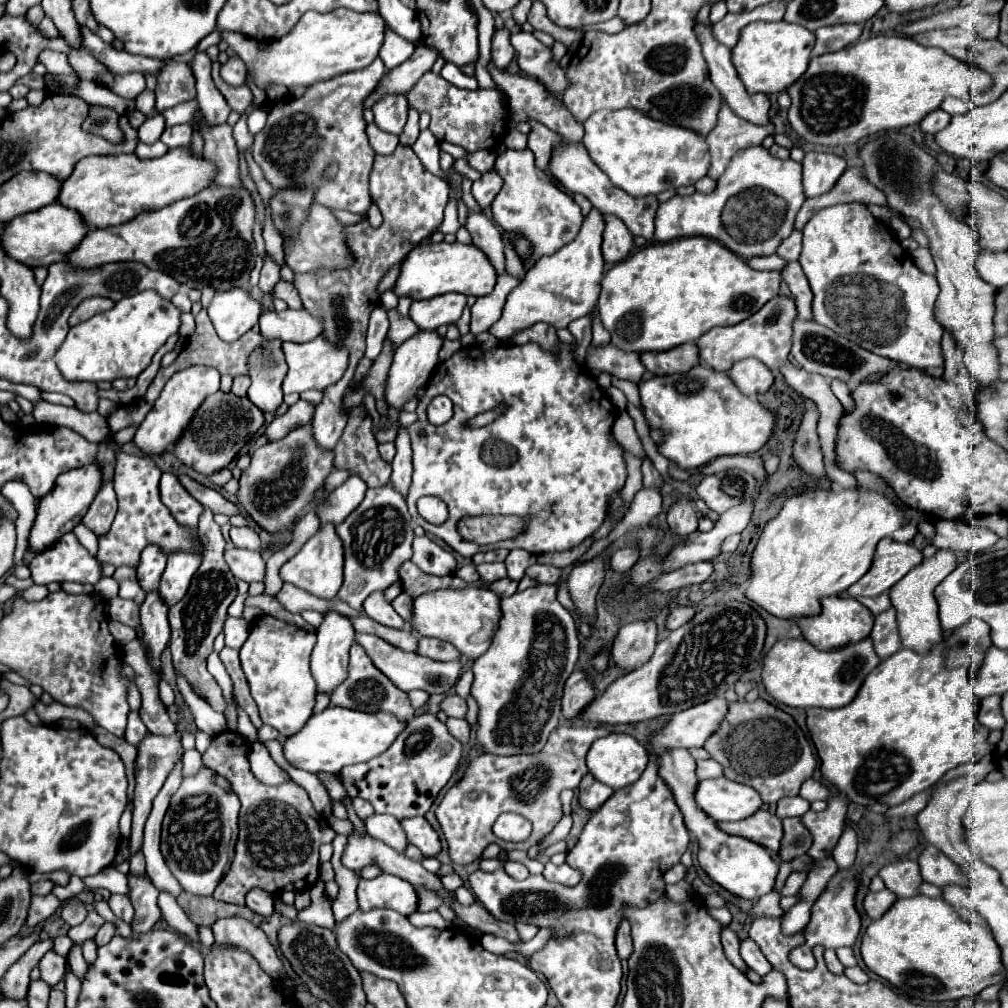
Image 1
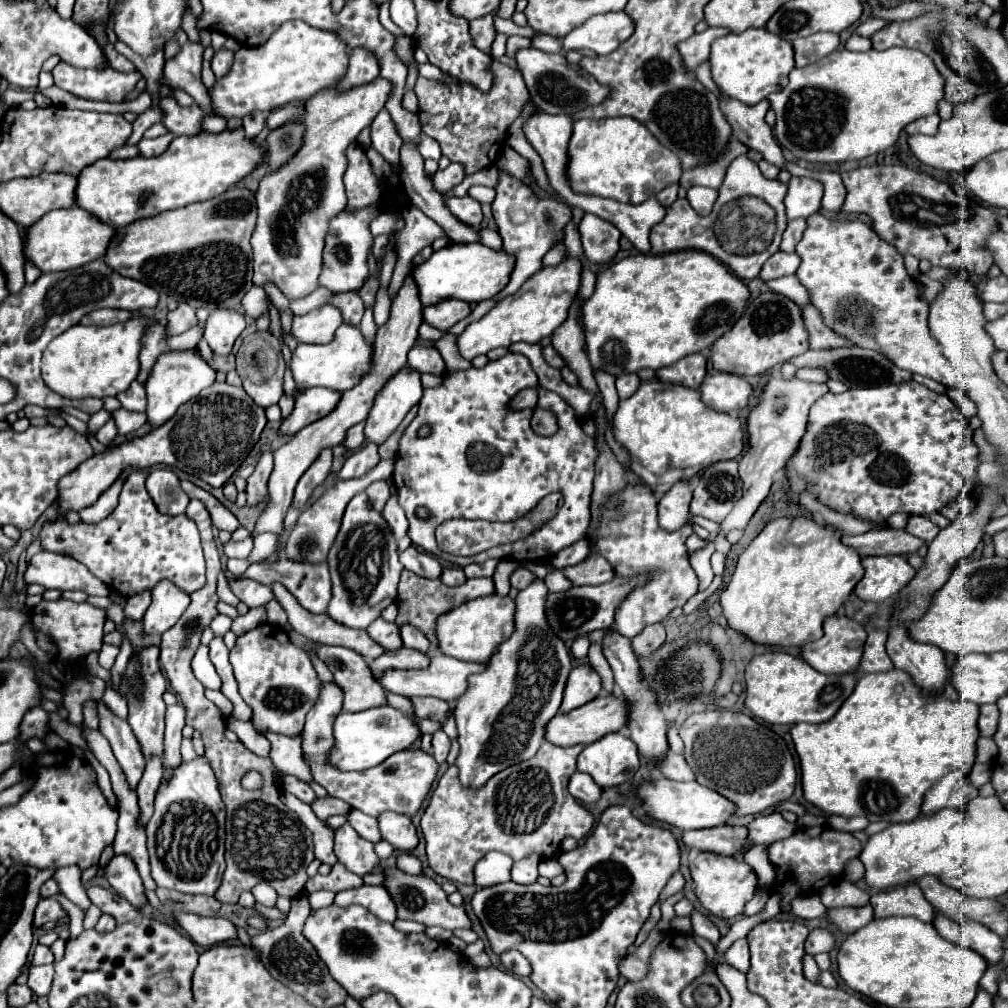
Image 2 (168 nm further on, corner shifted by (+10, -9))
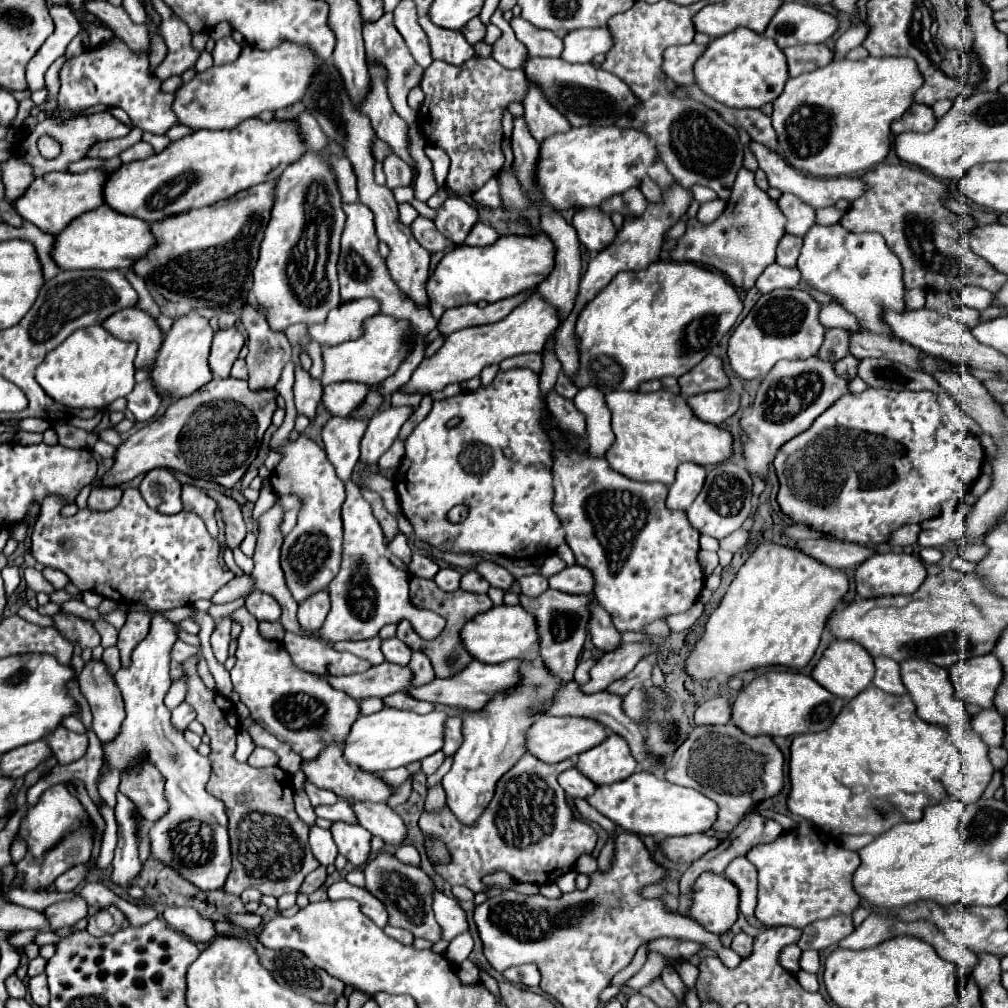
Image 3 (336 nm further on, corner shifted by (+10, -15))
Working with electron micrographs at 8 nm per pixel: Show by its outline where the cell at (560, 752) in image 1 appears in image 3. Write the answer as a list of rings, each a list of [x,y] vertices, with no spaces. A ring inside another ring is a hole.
[[[525,754],[509,772],[505,772],[497,784],[497,792],[491,800],[491,804],[487,806],[487,810],[481,814],[481,820],[477,820],[477,824],[473,828],[465,828],[459,820],[455,820],[455,816],[449,812],[449,808],[443,808],[439,814],[429,814],[423,812],[421,820],[419,820],[419,828],[429,834],[429,836],[437,836],[439,840],[443,840],[451,852],[451,864],[447,866],[435,866],[435,872],[449,882],[451,886],[459,884],[459,886],[467,886],[473,892],[487,892],[487,896],[499,896],[503,890],[499,886],[485,886],[481,882],[483,876],[493,874],[497,870],[507,872],[515,882],[529,882],[529,884],[553,884],[559,876],[567,874],[569,870],[575,868],[575,862],[581,854],[591,854],[595,844],[597,844],[597,834],[595,830],[573,818],[571,808],[565,802],[565,792],[557,782],[557,776],[561,770],[567,770],[571,764],[571,760],[563,760],[557,764],[545,764],[541,760],[537,760],[531,754]]]

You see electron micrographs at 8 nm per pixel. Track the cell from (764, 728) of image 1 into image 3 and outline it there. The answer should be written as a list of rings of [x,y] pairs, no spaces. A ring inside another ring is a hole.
[[[733,722],[725,726],[699,726],[685,744],[673,754],[665,778],[679,786],[689,786],[715,800],[719,806],[715,832],[731,832],[745,810],[765,798],[775,796],[783,788],[783,754],[771,738],[759,736],[757,740],[737,730]]]

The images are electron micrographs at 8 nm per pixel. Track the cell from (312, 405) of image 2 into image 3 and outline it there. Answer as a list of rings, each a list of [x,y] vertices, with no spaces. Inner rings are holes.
[[[335,382],[323,388],[323,402],[331,416],[349,416],[363,404],[369,390],[371,386],[363,382]]]

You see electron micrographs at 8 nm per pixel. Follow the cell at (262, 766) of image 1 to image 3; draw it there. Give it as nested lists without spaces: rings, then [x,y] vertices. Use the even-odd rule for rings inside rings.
[[[311,826],[311,834],[309,834],[309,844],[311,844],[311,852],[313,856],[323,864],[323,866],[331,866],[337,858],[337,846],[333,842],[333,836],[329,830],[323,830],[319,826]]]

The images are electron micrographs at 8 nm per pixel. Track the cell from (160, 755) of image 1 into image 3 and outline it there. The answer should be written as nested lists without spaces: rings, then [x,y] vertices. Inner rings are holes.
[[[91,658],[79,674],[79,686],[93,712],[93,732],[101,742],[113,740],[125,718],[123,698],[103,660]]]

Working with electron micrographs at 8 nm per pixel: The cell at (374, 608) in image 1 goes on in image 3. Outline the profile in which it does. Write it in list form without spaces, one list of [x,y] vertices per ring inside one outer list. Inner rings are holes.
[[[391,638],[391,640],[383,640],[383,646],[381,646],[383,654],[385,654],[385,660],[387,662],[393,662],[393,664],[399,664],[399,666],[407,666],[409,660],[411,660],[411,650],[397,638]]]

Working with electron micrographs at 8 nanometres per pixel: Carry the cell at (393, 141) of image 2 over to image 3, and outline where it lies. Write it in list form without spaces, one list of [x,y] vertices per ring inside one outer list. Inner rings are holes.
[[[395,154],[387,156],[387,160],[383,162],[383,168],[387,174],[387,188],[389,190],[399,188],[399,186],[411,186],[413,172],[411,172],[409,164],[403,162],[399,156],[395,156]]]

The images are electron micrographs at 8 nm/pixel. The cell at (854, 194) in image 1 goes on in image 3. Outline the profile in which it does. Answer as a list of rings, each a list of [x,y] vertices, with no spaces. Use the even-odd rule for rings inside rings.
[[[785,234],[781,238],[779,246],[777,246],[777,264],[787,266],[787,268],[797,266],[797,258],[799,258],[799,252],[801,252],[801,244],[803,244],[803,238]]]

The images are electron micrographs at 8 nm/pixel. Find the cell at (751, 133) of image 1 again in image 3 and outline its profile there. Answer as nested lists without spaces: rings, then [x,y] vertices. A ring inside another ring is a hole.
[[[693,186],[691,188],[693,190],[693,196],[695,196],[695,200],[697,202],[709,202],[709,200],[715,200],[717,198],[717,194],[711,190],[711,188],[703,188],[703,186]]]

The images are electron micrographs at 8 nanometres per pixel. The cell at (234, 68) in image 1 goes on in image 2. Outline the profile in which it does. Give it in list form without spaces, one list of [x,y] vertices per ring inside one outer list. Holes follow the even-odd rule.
[[[217,50],[211,60],[211,68],[215,72],[215,78],[223,78],[225,74],[229,74],[231,64],[233,64],[233,52],[231,50]]]

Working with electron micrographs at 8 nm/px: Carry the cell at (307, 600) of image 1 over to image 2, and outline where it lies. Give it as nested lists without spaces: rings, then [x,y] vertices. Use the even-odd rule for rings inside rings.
[[[275,598],[267,606],[267,620],[271,624],[279,624],[279,626],[287,624],[287,614],[285,614],[285,610],[281,610],[281,604]]]

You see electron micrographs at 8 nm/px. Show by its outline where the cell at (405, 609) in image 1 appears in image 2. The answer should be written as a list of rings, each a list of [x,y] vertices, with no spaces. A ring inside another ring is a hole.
[[[403,624],[403,626],[399,626],[399,630],[401,630],[403,646],[407,646],[407,648],[417,648],[417,650],[421,650],[421,652],[427,652],[427,650],[429,650],[429,640],[427,640],[427,636],[425,636],[419,628],[409,626],[409,624]]]

